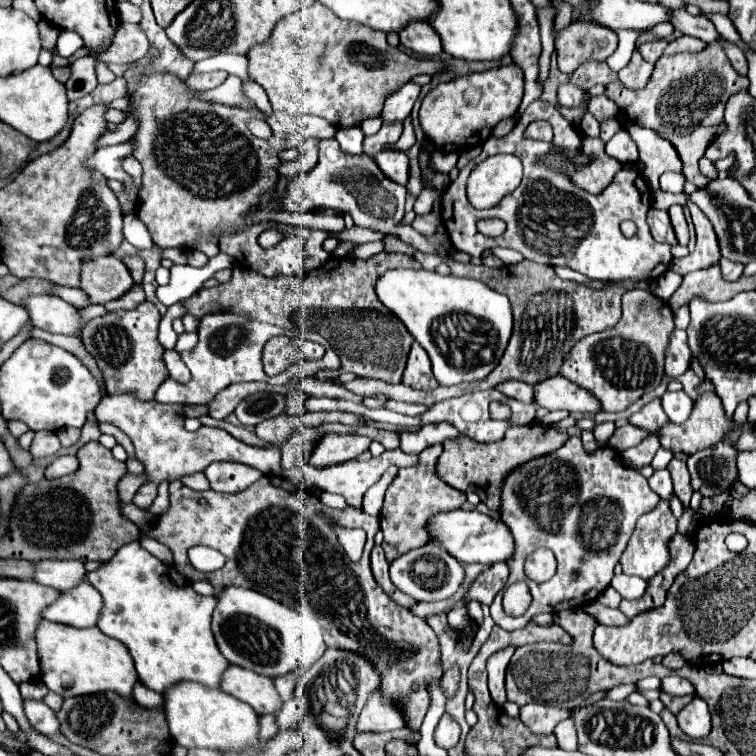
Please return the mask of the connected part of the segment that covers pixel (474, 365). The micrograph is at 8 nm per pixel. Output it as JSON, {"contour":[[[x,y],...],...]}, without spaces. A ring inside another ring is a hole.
{"contour":[[[392,268],[376,280],[376,296],[398,320],[404,322],[414,340],[428,352],[434,376],[440,386],[474,382],[488,376],[502,358],[502,352],[506,350],[506,344],[512,334],[512,310],[508,298],[504,294],[494,292],[480,280],[456,278],[452,274],[442,276],[424,268]]]}

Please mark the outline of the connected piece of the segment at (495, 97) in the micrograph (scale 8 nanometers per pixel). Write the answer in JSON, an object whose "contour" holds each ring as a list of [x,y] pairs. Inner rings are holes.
{"contour":[[[516,64],[486,70],[486,72],[474,72],[466,76],[458,76],[456,80],[442,82],[436,88],[428,92],[428,96],[422,100],[420,108],[420,124],[424,128],[426,138],[436,146],[444,150],[458,148],[452,142],[454,136],[468,136],[474,140],[474,144],[484,142],[492,128],[518,112],[518,106],[522,102],[522,68]]]}

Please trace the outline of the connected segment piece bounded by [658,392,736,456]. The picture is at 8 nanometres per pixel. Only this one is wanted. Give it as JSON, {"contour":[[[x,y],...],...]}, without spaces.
{"contour":[[[704,392],[702,396],[696,398],[694,402],[694,408],[692,408],[692,414],[690,418],[684,422],[684,424],[664,424],[662,430],[658,430],[658,436],[662,438],[662,448],[670,450],[670,452],[684,452],[684,454],[696,454],[704,448],[712,448],[716,446],[720,440],[724,440],[732,430],[734,430],[734,420],[728,418],[724,414],[724,406],[722,406],[722,400],[718,398],[716,392]]]}

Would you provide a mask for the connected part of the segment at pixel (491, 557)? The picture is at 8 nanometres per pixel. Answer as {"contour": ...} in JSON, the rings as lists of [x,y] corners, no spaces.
{"contour":[[[452,510],[452,512],[440,512],[430,518],[428,532],[434,544],[442,546],[450,556],[454,556],[460,564],[494,564],[498,560],[508,560],[510,552],[514,552],[514,538],[510,536],[510,530],[502,520],[494,520],[482,512],[468,512],[468,510]]]}

